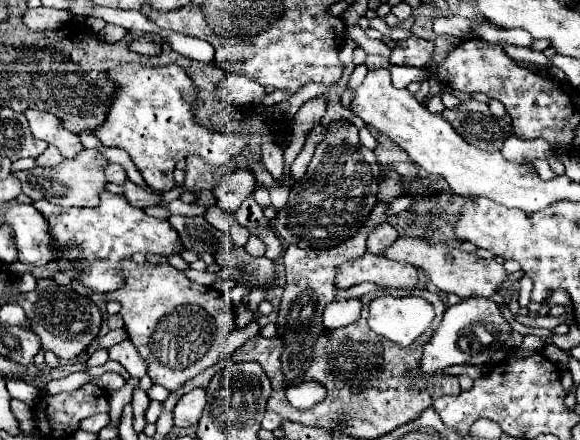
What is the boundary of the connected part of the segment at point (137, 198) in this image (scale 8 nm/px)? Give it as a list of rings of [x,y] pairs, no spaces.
[[[133,182],[123,184],[123,188],[125,188],[127,200],[129,200],[133,206],[151,208],[151,206],[161,206],[161,204],[163,204],[163,196],[161,196],[161,194],[151,192],[151,190],[145,190],[145,188],[139,188],[139,186],[133,184]]]

